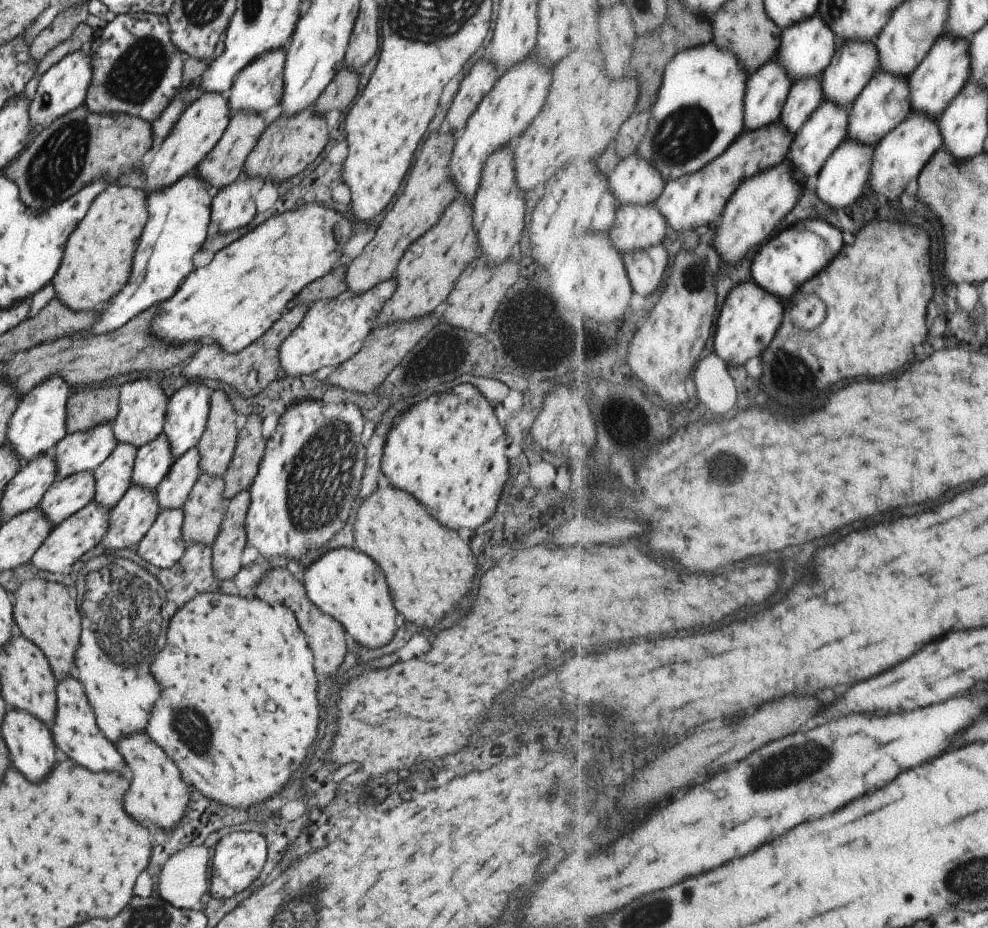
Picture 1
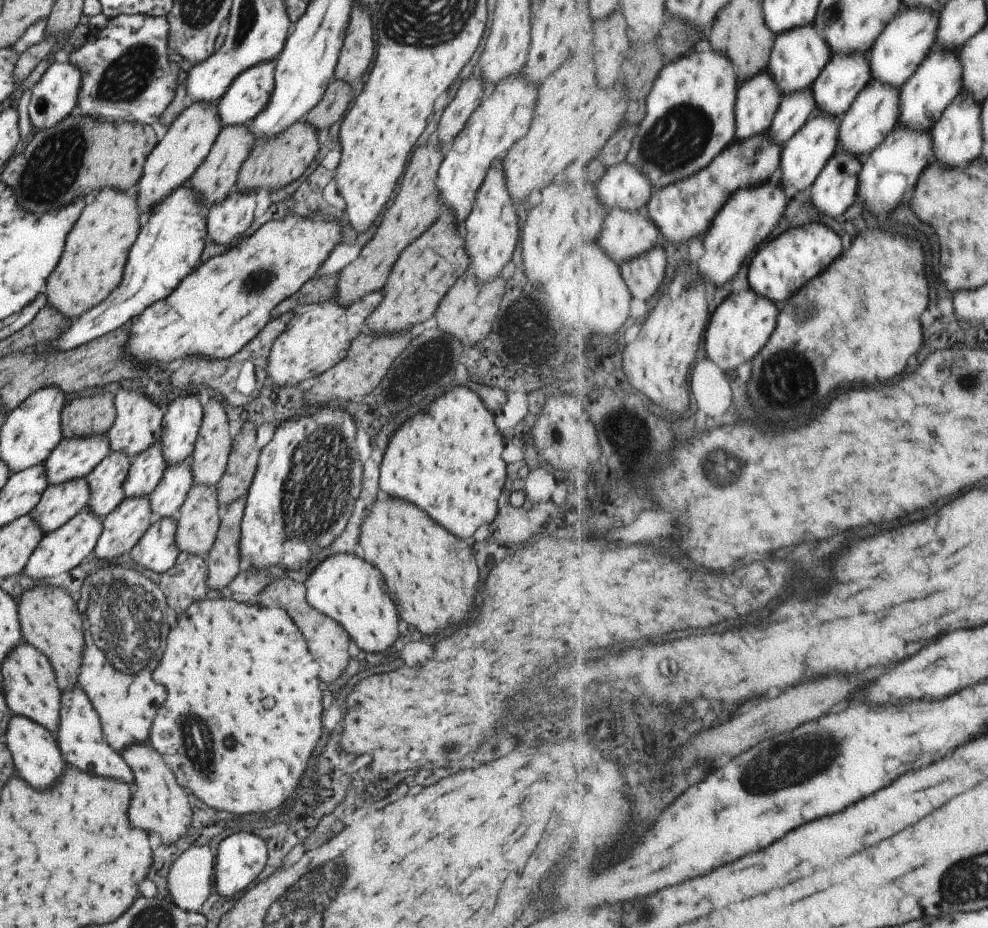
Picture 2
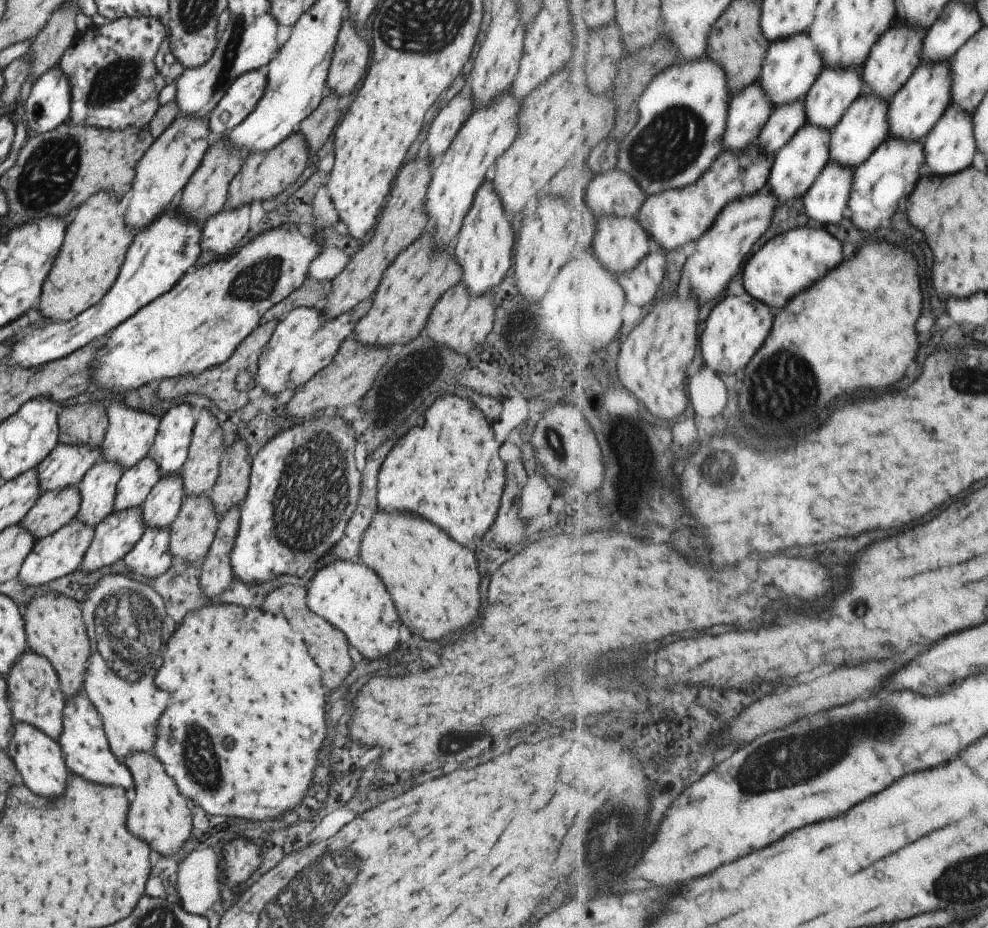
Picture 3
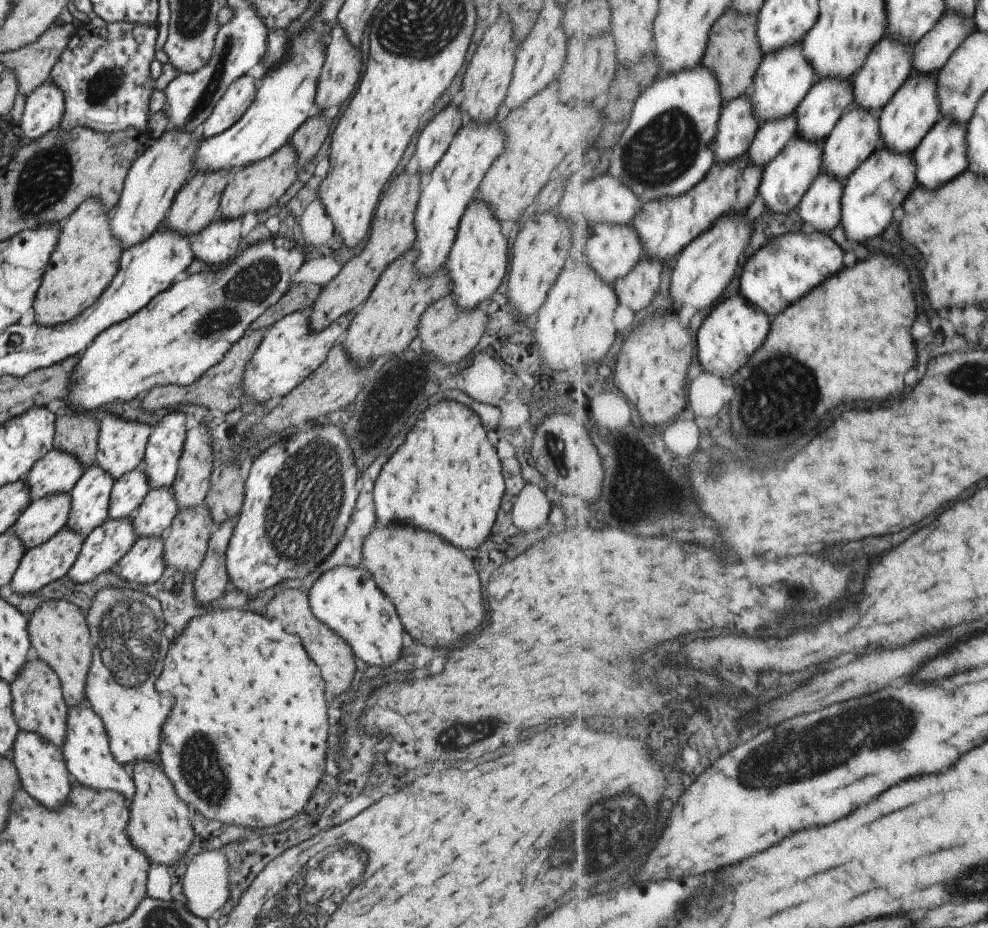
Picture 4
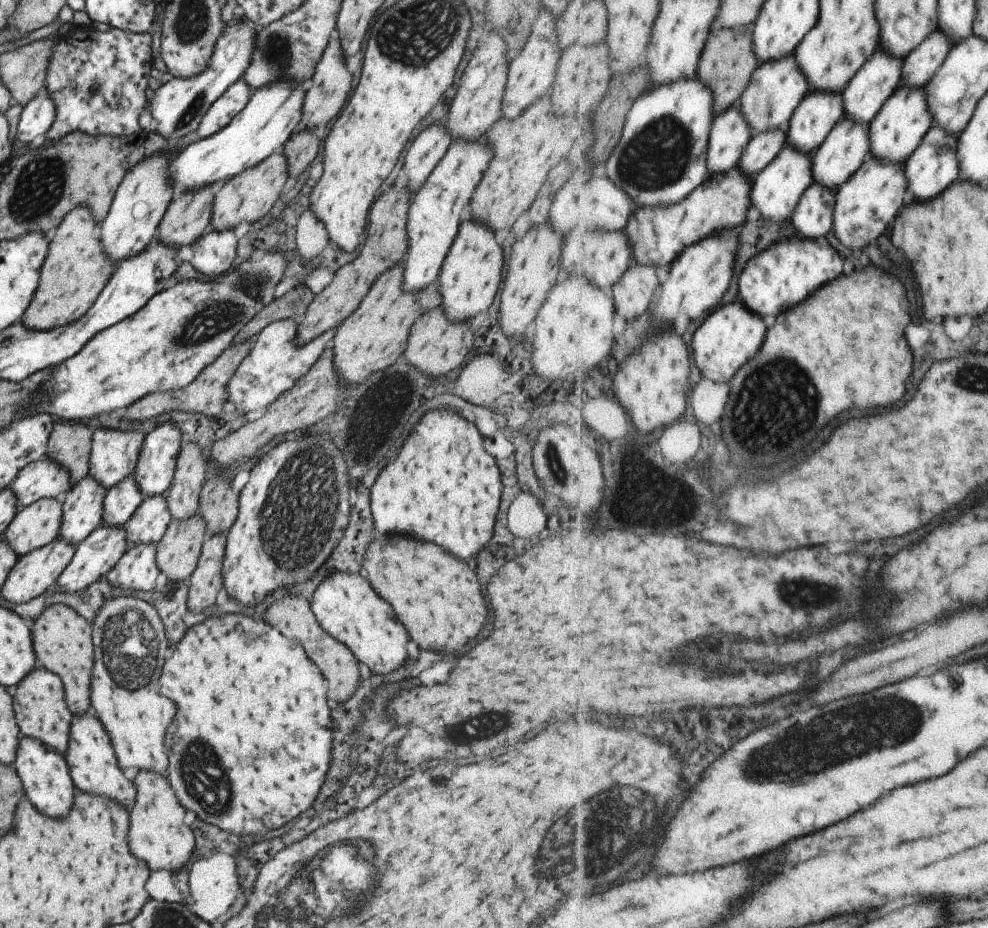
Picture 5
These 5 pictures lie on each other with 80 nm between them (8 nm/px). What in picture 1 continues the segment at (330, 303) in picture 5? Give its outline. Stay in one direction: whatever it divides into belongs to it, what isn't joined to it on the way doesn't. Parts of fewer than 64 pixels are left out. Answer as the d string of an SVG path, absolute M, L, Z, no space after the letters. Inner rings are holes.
M436 131L425 138L421 150L415 154L415 162L405 174L403 192L397 196L393 206L387 209L373 238L365 244L361 254L346 265L346 295L363 294L379 282L393 277L403 252L438 221L442 211L458 195L455 186L447 178L447 162L451 158L453 142L455 139L451 132Z

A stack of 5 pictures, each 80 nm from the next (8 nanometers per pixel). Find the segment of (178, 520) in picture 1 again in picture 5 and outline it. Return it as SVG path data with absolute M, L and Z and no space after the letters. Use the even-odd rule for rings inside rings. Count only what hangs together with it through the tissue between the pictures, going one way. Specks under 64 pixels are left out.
M139 543L131 545L123 556L109 569L105 580L125 590L151 590L160 573L155 562L156 545Z

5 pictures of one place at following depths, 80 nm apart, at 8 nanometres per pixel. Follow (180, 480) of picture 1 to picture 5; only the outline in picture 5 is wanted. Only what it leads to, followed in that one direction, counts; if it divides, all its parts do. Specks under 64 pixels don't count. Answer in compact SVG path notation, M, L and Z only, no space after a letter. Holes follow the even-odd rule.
M165 494L145 497L123 525L128 546L159 542L172 518Z

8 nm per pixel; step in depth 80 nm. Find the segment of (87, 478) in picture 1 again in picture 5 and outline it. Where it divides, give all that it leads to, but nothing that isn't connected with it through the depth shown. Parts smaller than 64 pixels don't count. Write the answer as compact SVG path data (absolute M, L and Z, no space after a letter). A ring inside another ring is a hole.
M60 497L39 499L18 509L2 532L1 539L19 558L57 538L61 515Z

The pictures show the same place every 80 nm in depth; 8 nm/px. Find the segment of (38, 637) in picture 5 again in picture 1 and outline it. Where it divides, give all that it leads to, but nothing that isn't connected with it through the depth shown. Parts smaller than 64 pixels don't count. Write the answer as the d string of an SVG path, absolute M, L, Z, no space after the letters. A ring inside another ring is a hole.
M29 578L19 583L10 594L10 598L17 630L26 640L33 642L39 648L49 664L56 684L70 677L69 671L81 633L81 618L75 600L70 596L70 590L57 582L49 582L43 578Z

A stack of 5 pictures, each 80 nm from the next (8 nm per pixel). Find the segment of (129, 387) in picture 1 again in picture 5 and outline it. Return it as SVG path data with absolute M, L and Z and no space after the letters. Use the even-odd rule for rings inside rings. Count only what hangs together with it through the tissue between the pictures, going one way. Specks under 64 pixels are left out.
M103 428L92 432L88 474L106 490L134 472L143 433Z

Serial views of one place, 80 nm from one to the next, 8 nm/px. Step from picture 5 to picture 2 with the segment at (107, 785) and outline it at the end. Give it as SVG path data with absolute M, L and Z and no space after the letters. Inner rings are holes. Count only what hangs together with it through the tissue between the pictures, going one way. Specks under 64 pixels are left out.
M79 684L71 685L70 689L60 691L58 713L58 723L53 735L63 760L67 760L71 766L77 766L79 770L87 774L91 774L91 764L93 764L93 774L119 778L123 782L129 782L128 786L131 786L131 769L125 764L121 754L107 744L100 729L97 713Z

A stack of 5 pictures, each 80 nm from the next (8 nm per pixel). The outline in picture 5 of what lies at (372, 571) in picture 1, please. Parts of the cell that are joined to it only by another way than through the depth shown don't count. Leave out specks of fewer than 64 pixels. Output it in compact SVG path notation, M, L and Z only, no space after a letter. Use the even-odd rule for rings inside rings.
M335 571L326 576L313 589L310 609L319 626L337 642L349 648L356 660L363 662L372 673L379 672L379 674L385 674L385 672L391 672L391 670L395 670L405 660L403 644L407 642L407 634L405 634L401 622L393 616L391 606L383 598L379 598L376 592L373 592L369 581L365 580L358 572L346 573Z

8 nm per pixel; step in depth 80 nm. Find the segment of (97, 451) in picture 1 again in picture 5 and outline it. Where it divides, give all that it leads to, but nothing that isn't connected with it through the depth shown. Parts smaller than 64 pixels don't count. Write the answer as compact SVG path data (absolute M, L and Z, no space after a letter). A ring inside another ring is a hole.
M43 456L19 470L9 488L16 496L17 508L23 508L39 499L62 497L71 488L70 474Z

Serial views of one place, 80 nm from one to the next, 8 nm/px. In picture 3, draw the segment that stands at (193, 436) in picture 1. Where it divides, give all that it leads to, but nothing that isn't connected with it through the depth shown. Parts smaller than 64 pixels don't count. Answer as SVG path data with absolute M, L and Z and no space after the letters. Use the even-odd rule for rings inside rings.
M181 403L171 406L159 418L149 456L157 463L160 478L177 473L185 462L196 410L189 404Z

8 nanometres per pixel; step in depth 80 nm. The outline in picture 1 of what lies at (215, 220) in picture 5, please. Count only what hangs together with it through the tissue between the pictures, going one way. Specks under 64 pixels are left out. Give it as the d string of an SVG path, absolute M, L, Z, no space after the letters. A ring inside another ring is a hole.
M310 108L301 110L295 116L275 118L259 135L253 150L247 155L242 173L247 178L271 180L273 184L303 172L323 150L328 139L327 124L324 116L313 114Z

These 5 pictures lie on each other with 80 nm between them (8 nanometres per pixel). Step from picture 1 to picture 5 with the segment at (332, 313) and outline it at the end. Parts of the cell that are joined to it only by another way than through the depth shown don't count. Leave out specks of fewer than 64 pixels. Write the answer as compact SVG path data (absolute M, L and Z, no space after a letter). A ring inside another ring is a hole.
M293 318L281 319L264 326L254 337L250 351L239 363L226 386L227 401L233 402L235 410L251 412L271 404L281 393L288 391L295 381L303 376L323 352L324 346L331 344L336 328L327 329L308 343L296 343L297 321Z

